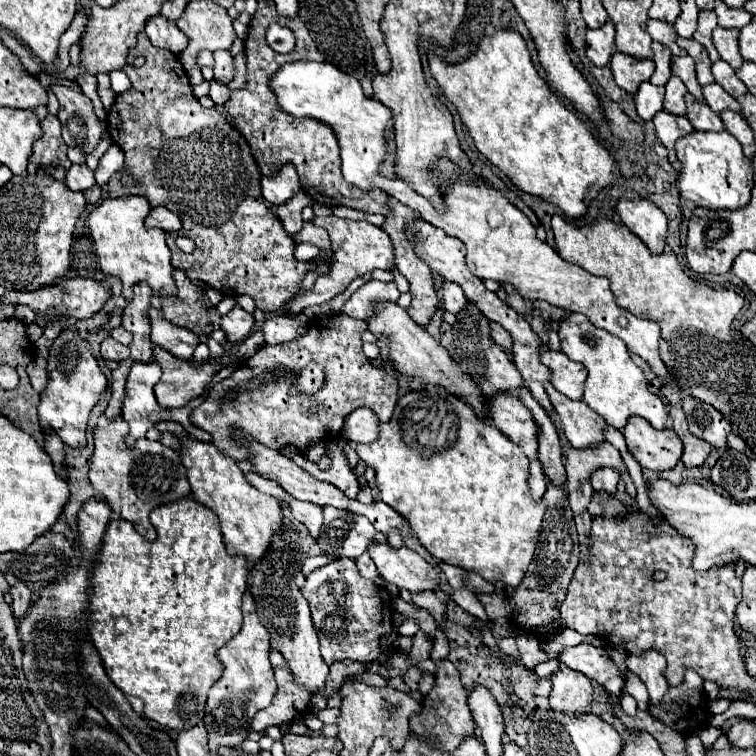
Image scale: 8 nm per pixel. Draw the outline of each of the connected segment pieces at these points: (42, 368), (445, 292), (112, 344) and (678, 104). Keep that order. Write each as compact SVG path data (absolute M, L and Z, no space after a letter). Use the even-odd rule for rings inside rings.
M34 358L28 366L26 366L30 384L36 392L42 392L46 386L46 360L44 358Z
M442 282L442 308L456 314L460 308L464 308L464 292L460 284L456 282Z
M106 338L104 342L102 342L102 358L106 358L106 360L116 360L116 362L122 362L122 360L126 360L128 356L130 356L130 350L128 350L128 346L124 346L124 344L120 344L120 342L116 342L114 338Z
M672 76L666 84L666 96L664 96L664 110L670 114L678 114L682 116L686 110L684 104L684 94L686 94L686 86L678 76Z

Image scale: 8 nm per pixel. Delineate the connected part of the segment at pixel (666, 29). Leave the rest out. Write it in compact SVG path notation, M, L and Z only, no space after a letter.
M648 20L648 32L650 32L650 36L656 40L656 42L660 42L660 44L664 44L664 46L668 46L670 50L672 50L672 54L674 56L684 56L686 52L682 50L682 48L678 48L678 44L676 44L676 38L678 38L678 34L676 34L676 30L674 30L674 26L672 24L668 24L668 22L662 22L662 20Z

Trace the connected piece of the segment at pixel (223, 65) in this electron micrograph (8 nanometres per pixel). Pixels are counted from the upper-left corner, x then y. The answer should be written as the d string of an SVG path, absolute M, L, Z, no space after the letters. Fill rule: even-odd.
M216 50L214 60L214 78L220 82L230 82L234 78L234 56L228 50Z

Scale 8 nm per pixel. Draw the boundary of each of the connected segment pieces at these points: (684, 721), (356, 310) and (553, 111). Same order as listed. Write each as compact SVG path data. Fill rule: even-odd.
M688 670L680 686L672 686L660 706L652 706L652 714L672 730L688 736L696 734L708 722L710 700L704 694L702 678Z
M370 280L362 288L358 288L358 292L354 292L350 296L350 300L342 306L342 312L350 314L354 318L360 318L360 320L368 320L370 314L372 316L376 314L374 306L378 308L378 302L380 304L398 302L398 298L400 298L400 292L394 282Z
M498 30L492 36L482 36L476 50L460 64L446 64L438 54L428 54L428 62L438 86L460 112L476 148L492 164L504 170L520 190L560 206L566 216L578 218L586 212L590 200L618 176L618 168L608 150L592 136L576 112L564 106L564 102L536 72L526 42L516 30Z

